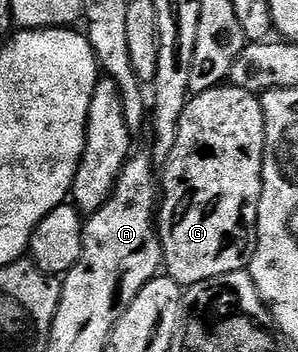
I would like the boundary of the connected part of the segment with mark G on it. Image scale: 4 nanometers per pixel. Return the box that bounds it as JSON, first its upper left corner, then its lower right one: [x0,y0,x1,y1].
[159,83,265,286]

